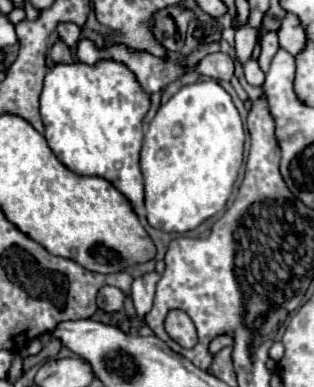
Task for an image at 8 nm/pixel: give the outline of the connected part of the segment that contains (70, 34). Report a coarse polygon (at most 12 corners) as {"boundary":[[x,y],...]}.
{"boundary":[[73,23],[57,27],[61,41],[75,47],[81,29]]}

